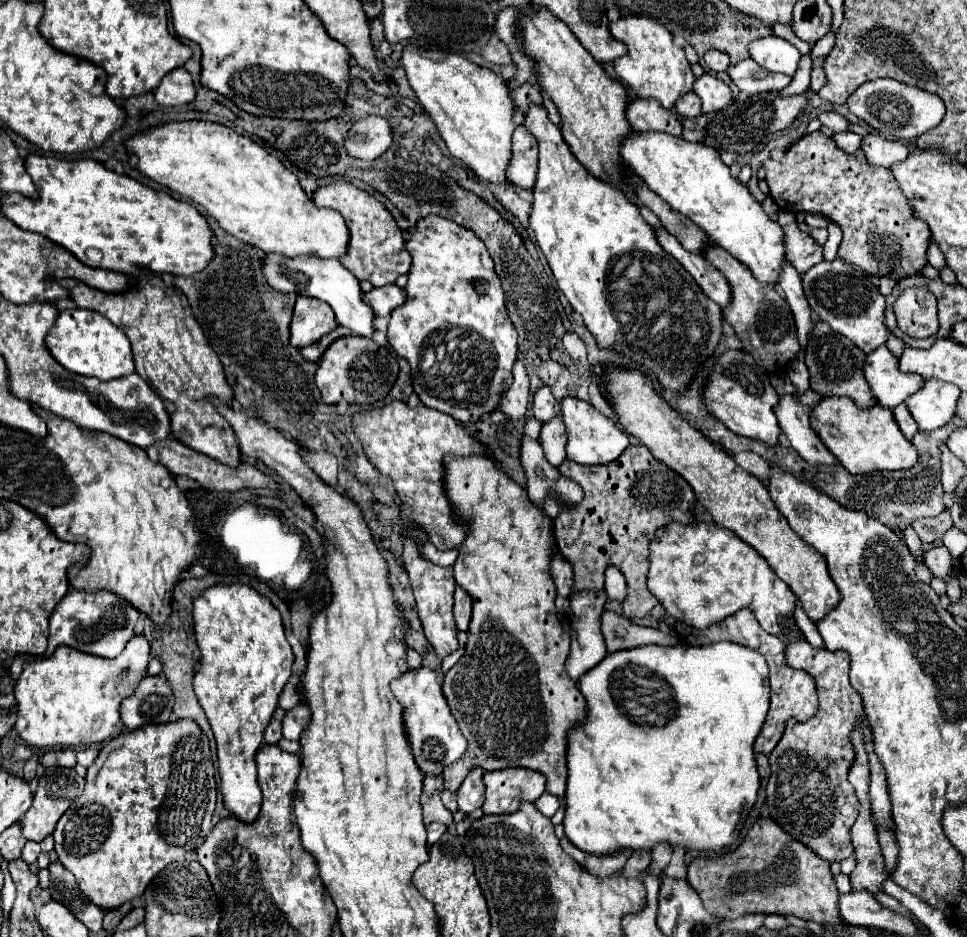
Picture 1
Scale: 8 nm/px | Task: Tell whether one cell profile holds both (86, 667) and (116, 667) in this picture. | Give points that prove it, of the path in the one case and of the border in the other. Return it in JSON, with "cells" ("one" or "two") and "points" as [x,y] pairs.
{"cells":"one","points":[[101,669]]}

